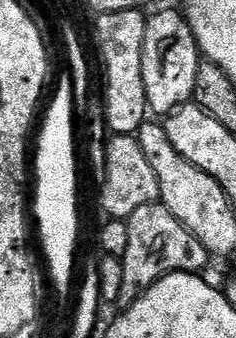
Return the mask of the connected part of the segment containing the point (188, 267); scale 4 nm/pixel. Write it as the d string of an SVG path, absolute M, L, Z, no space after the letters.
M161 202L140 206L136 214L126 220L128 226L128 250L121 256L122 289L118 304L135 304L156 281L173 272L205 273L206 263L212 260L211 254L197 236L183 226Z

